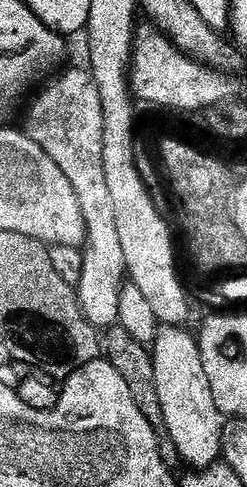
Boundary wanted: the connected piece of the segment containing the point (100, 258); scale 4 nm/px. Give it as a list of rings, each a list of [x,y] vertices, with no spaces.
[[[87,69],[84,70],[68,70],[53,86],[45,85],[40,95],[32,102],[32,107],[28,110],[28,127],[26,133],[30,140],[34,140],[34,144],[38,144],[38,148],[42,148],[42,152],[46,152],[46,156],[50,156],[50,160],[54,160],[54,164],[58,164],[58,168],[62,168],[62,172],[66,176],[66,180],[70,180],[70,184],[74,188],[76,195],[80,197],[81,204],[84,205],[84,219],[88,221],[88,240],[84,254],[84,267],[80,270],[80,286],[78,282],[78,293],[80,296],[80,307],[84,309],[84,314],[97,328],[112,328],[117,325],[120,316],[120,304],[122,301],[122,287],[126,282],[126,267],[124,265],[124,257],[122,256],[122,244],[118,240],[118,228],[116,227],[116,208],[112,205],[112,197],[108,191],[108,177],[104,171],[104,105],[102,104],[102,96],[95,78]]]

